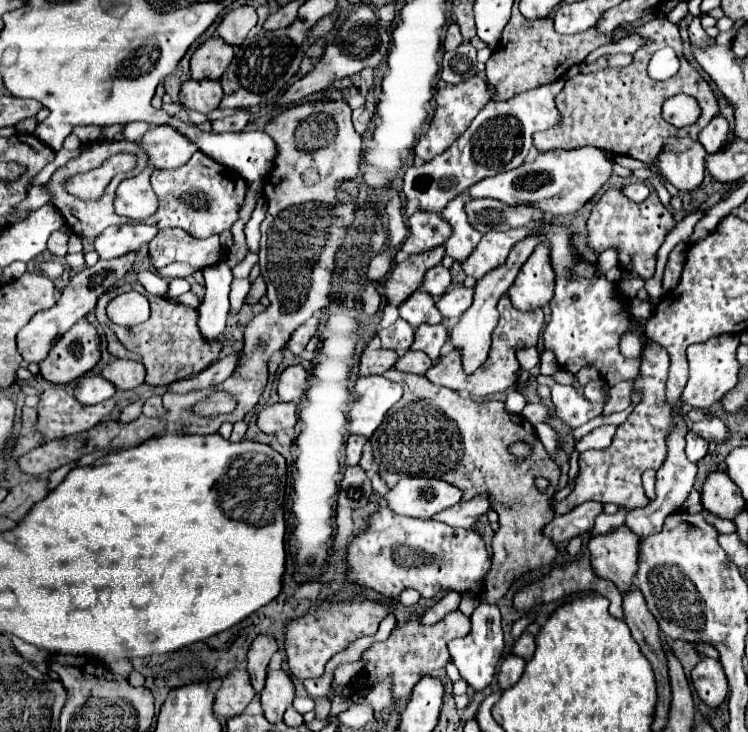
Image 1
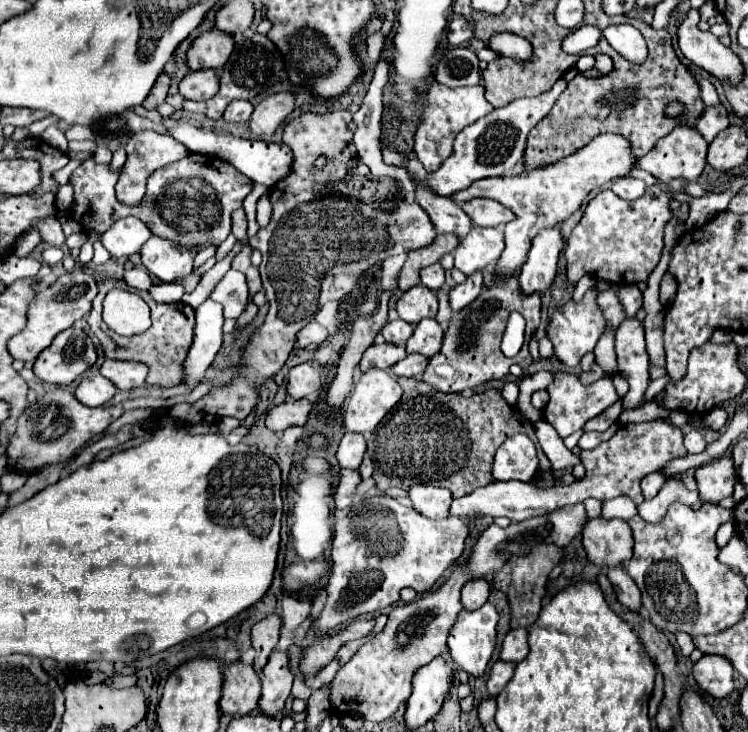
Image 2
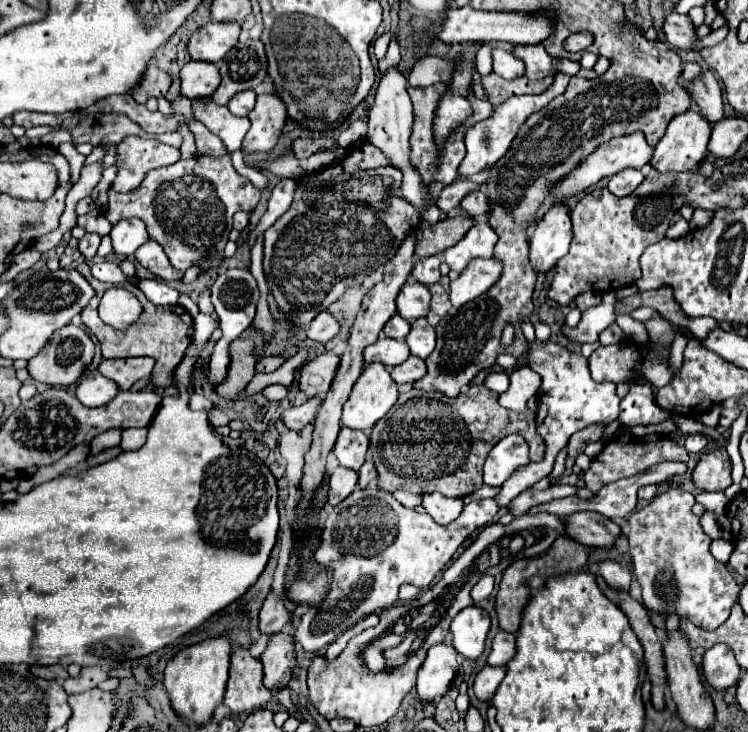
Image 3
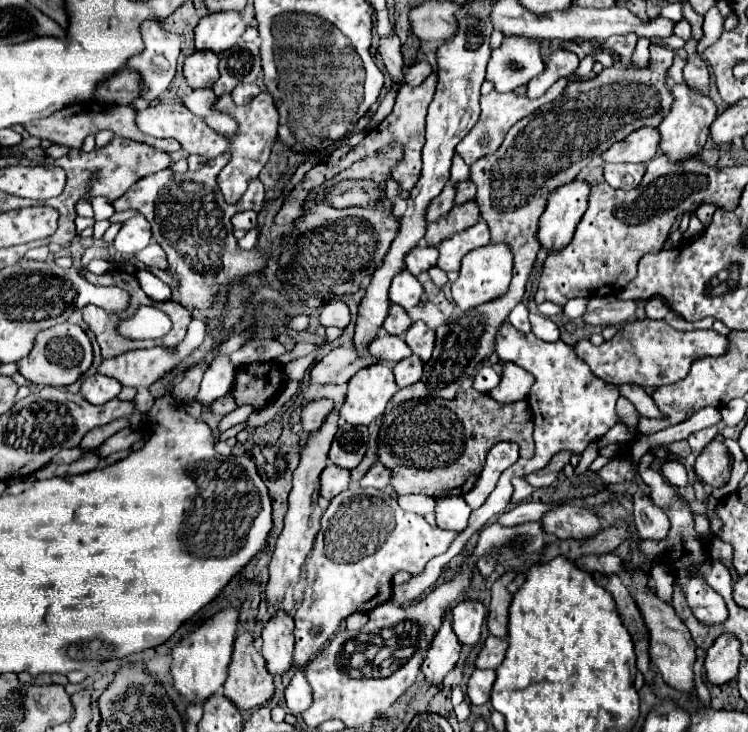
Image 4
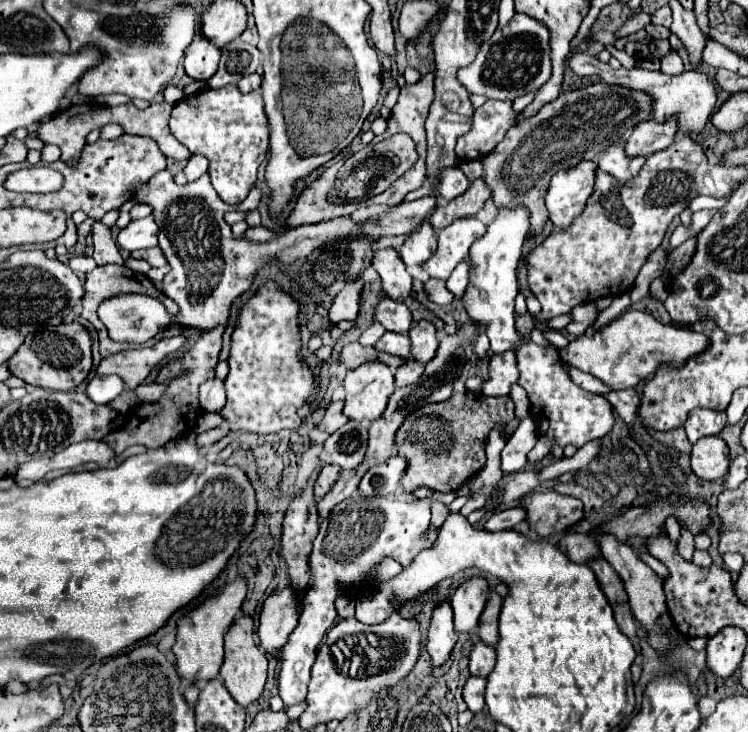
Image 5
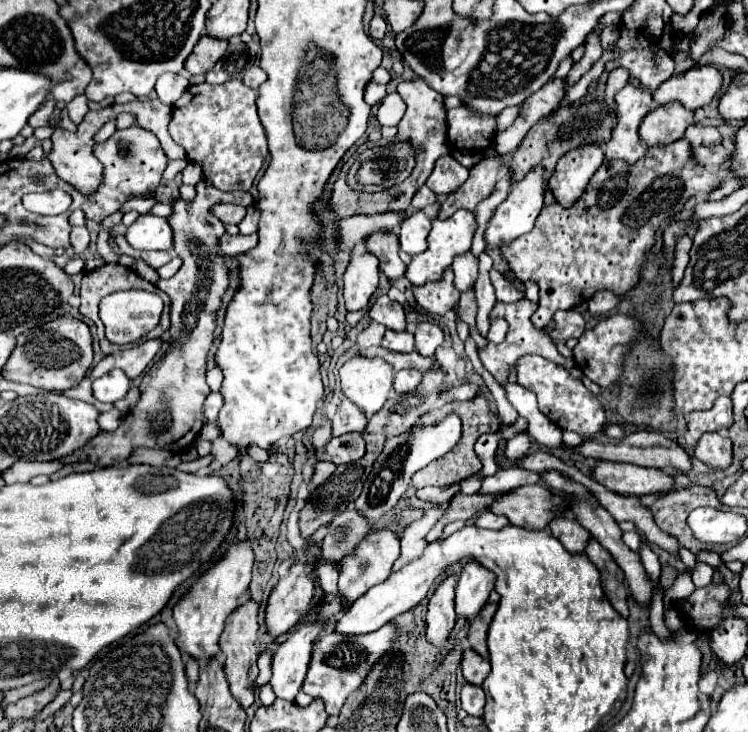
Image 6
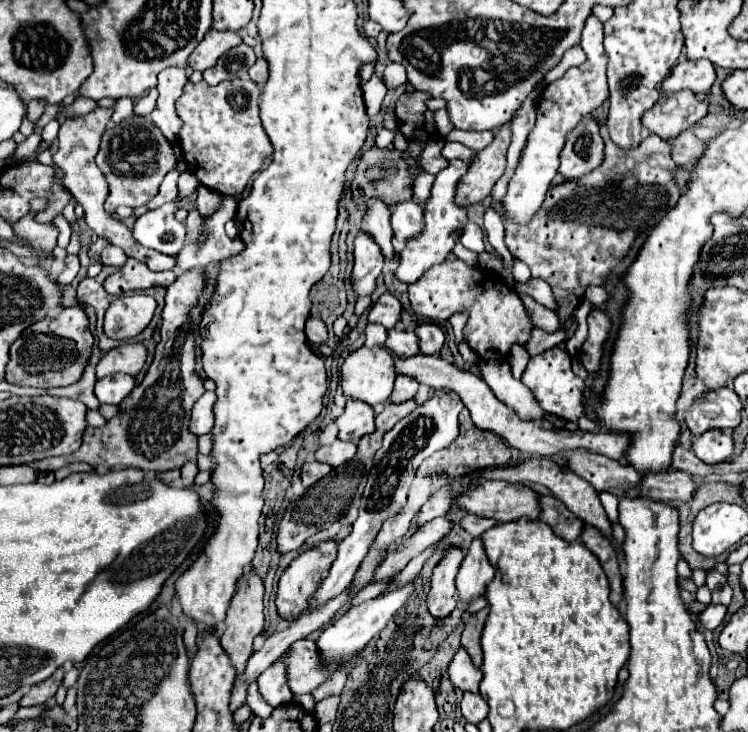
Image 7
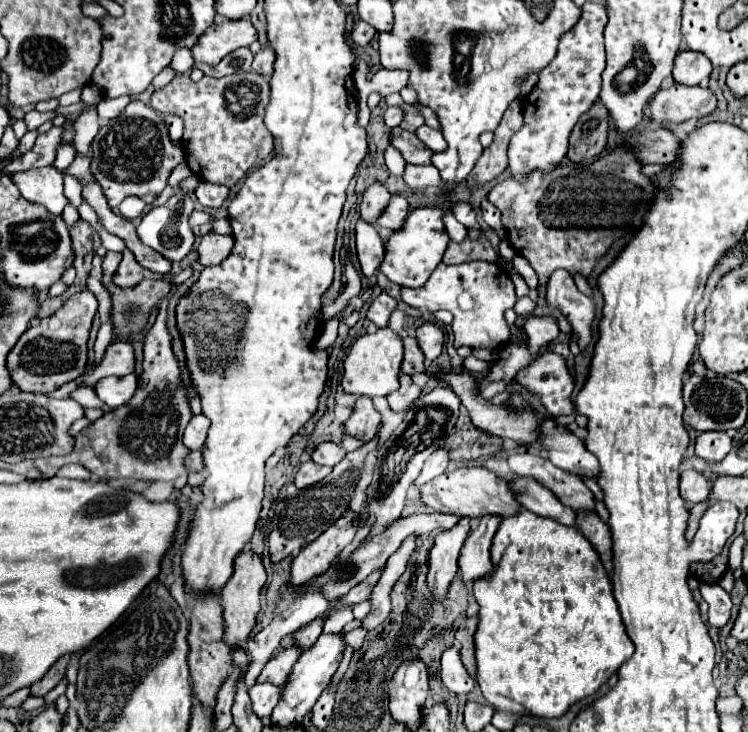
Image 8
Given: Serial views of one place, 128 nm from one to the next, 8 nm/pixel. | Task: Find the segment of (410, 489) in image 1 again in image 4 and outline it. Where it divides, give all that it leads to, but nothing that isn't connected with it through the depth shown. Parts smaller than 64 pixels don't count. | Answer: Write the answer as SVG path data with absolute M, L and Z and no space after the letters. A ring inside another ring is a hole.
M446 496L446 498L438 498L436 500L436 524L444 530L464 530L468 516L470 516L470 508L466 506L462 496Z

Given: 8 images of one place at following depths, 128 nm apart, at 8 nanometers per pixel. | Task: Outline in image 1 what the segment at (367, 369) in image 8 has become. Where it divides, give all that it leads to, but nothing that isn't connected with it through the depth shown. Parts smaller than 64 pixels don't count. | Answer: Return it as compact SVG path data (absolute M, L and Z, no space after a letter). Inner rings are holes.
M362 376L354 386L358 400L350 410L350 432L370 438L386 412L402 398L402 386L384 376Z

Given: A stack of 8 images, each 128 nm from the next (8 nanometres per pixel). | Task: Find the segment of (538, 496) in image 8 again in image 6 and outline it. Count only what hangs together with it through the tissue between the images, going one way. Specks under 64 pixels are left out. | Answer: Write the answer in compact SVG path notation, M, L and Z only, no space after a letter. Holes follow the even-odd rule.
M556 516L550 522L550 530L552 534L562 542L562 546L570 552L570 554L582 554L584 548L590 542L590 534L586 528L582 528L576 520L566 518L566 516Z

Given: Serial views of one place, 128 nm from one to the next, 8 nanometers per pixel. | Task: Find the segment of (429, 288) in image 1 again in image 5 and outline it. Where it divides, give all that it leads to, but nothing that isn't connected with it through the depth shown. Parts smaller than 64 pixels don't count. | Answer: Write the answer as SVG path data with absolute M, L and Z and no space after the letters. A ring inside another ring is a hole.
M428 222L416 230L416 234L406 236L400 246L400 258L404 264L424 264L436 252L436 232Z

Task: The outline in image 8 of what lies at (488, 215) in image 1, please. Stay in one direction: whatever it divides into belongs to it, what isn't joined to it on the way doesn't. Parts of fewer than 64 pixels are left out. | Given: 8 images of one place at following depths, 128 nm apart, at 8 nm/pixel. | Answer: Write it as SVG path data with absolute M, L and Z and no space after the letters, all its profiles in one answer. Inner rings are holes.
M392 128L392 146L396 146L406 162L410 164L430 164L432 162L432 150L416 138L414 132L402 130L402 128Z

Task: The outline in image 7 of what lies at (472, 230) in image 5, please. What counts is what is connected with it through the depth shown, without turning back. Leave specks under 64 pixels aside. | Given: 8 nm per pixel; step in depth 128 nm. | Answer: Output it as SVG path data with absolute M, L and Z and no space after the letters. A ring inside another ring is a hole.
M452 160L450 166L436 176L434 186L432 186L432 196L424 204L424 220L426 220L424 234L420 234L420 238L412 238L412 242L408 242L406 248L400 252L400 264L396 270L398 280L402 280L406 284L416 282L424 270L432 268L434 264L442 264L448 258L448 254L452 252L452 248L456 246L456 240L462 236L464 226L468 222L468 216L466 216L464 208L460 208L452 202L452 196L456 192L458 180L464 176L466 170L468 170L466 162Z

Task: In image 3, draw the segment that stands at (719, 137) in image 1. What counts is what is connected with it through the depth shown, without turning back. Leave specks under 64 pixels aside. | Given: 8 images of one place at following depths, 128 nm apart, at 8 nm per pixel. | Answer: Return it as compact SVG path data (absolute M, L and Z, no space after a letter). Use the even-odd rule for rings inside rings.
M704 72L698 80L688 84L688 90L692 94L692 100L698 108L698 112L710 122L716 124L724 118L724 106L722 106L722 90L712 76L712 72Z

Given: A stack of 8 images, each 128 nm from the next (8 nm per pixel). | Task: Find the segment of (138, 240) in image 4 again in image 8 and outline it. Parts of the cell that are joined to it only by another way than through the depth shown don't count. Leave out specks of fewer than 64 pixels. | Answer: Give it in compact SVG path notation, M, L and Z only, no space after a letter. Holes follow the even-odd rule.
M172 196L164 206L152 208L144 214L140 226L136 228L140 240L160 252L164 258L178 262L194 246L194 232L188 224L192 206L184 210L186 202L180 196Z

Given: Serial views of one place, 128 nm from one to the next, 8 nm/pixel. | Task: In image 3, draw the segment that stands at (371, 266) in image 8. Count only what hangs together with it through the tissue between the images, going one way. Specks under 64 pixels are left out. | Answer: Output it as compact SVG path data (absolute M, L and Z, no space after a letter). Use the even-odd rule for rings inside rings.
M320 312L310 322L310 326L306 330L306 336L310 340L314 340L314 342L322 342L324 344L324 342L332 340L338 334L338 330L340 330L340 322L334 316L330 316L328 312Z

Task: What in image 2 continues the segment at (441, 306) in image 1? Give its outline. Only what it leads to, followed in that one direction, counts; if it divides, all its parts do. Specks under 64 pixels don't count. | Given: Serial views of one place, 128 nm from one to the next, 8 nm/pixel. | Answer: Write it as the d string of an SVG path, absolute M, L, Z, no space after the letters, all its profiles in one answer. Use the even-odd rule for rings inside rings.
M476 272L472 276L468 276L468 280L464 284L456 284L450 294L448 294L448 300L450 300L450 308L452 310L462 310L464 306L468 306L470 302L476 300L476 296L480 294L482 290L482 282L484 282L484 276L482 272Z

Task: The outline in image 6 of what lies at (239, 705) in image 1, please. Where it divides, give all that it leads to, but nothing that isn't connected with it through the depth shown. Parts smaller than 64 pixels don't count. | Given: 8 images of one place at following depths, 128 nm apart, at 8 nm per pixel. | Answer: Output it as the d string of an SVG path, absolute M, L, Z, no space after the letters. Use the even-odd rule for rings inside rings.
M246 600L240 604L228 618L224 632L220 636L220 652L224 654L224 672L232 690L232 696L240 702L242 708L248 708L254 702L254 682L258 676L258 648L254 646L258 632L258 604L252 600Z

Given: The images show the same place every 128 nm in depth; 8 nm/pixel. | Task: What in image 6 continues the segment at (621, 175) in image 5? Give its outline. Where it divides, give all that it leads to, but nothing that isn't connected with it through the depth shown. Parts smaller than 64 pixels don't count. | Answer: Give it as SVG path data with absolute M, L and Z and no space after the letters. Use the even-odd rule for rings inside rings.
M626 84L616 94L618 124L612 132L612 140L604 146L604 162L624 160L626 164L634 164L646 154L646 148L638 138L638 126L648 114L650 102L650 92L644 92L630 84Z

